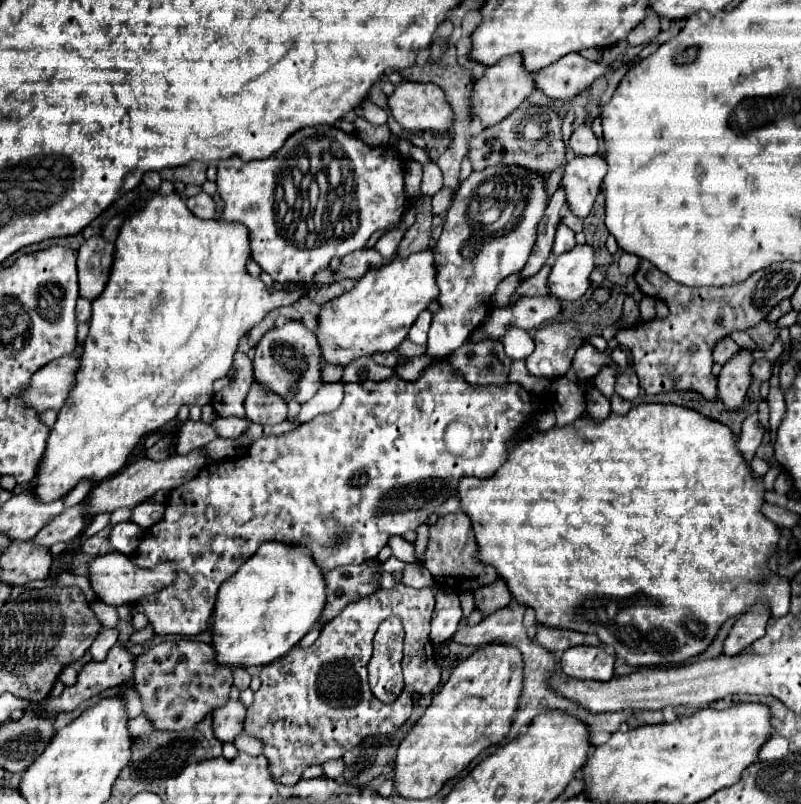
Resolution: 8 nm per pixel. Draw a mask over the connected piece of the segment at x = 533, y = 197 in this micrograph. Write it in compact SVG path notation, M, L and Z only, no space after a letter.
M496 163L482 171L470 173L468 179L464 179L456 191L456 197L452 199L452 205L446 213L444 231L436 243L436 271L438 271L438 287L440 287L440 313L434 315L432 327L428 331L428 355L430 357L446 357L452 351L456 351L470 333L486 319L492 305L492 295L498 287L498 283L518 273L536 243L538 235L538 223L546 211L548 205L548 191L546 191L548 177L540 175L532 169L520 167L520 165L508 165L508 163Z

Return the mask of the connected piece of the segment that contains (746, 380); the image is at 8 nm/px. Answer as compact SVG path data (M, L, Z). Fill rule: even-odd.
M740 349L732 357L732 361L728 361L722 367L718 375L718 395L728 411L736 411L742 405L744 395L752 381L750 373L752 363L754 363L754 353L750 349Z

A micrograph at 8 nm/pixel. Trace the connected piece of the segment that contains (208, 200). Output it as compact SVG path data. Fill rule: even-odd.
M200 191L200 193L194 195L194 197L188 197L188 199L186 199L186 205L188 205L188 209L190 209L194 215L198 215L198 217L202 217L202 219L212 219L214 213L216 213L216 203L214 203L214 199L212 199L208 193L204 193L204 191Z

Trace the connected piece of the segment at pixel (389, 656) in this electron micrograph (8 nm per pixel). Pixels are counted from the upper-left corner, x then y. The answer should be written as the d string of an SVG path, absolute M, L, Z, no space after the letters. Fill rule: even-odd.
M389 617L383 621L374 637L374 653L368 663L370 689L384 703L394 701L404 687L400 669L403 640L404 629L397 617Z

